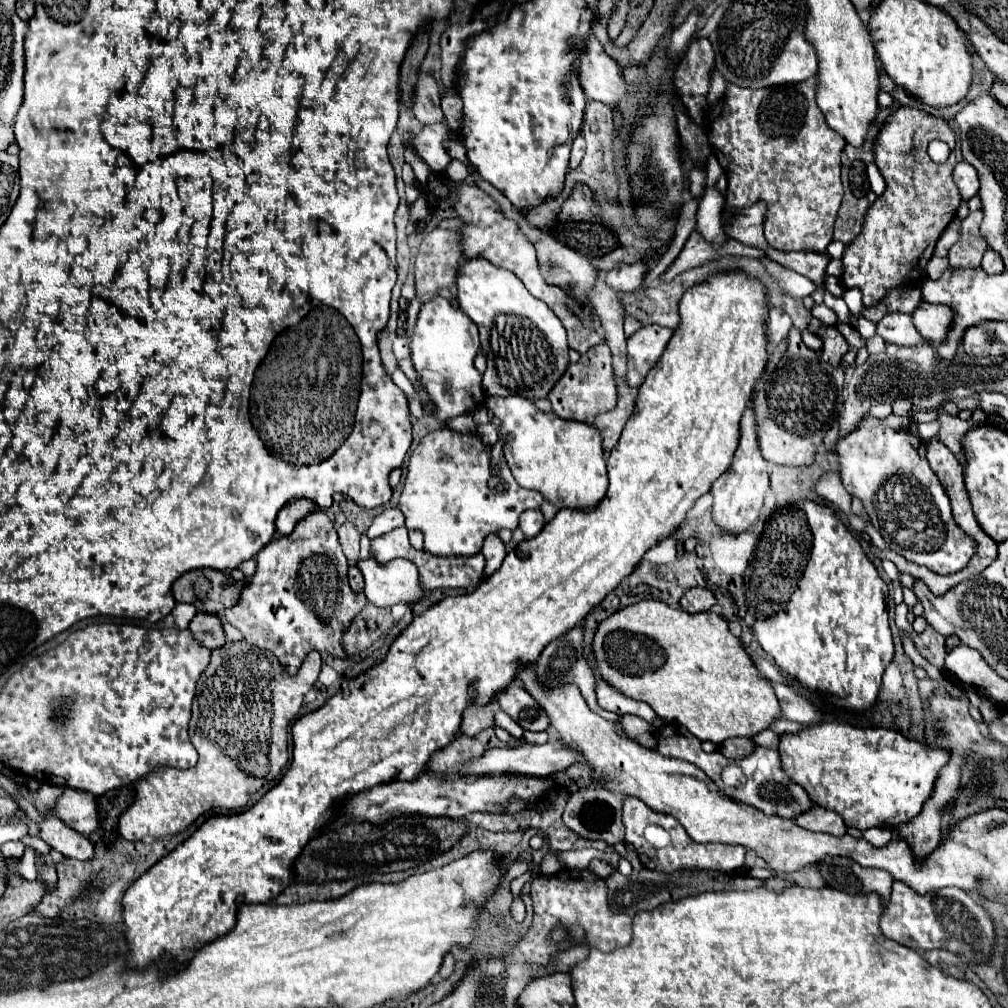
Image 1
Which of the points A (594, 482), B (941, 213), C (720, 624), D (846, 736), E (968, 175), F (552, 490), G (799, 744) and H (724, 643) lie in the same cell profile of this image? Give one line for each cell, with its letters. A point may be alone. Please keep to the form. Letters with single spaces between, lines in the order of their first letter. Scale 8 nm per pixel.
A F
B
C H
D G
E

